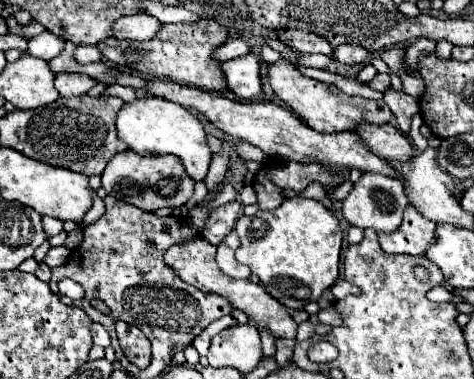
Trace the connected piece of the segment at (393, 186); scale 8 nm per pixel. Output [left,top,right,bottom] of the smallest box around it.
[343,174,409,232]

